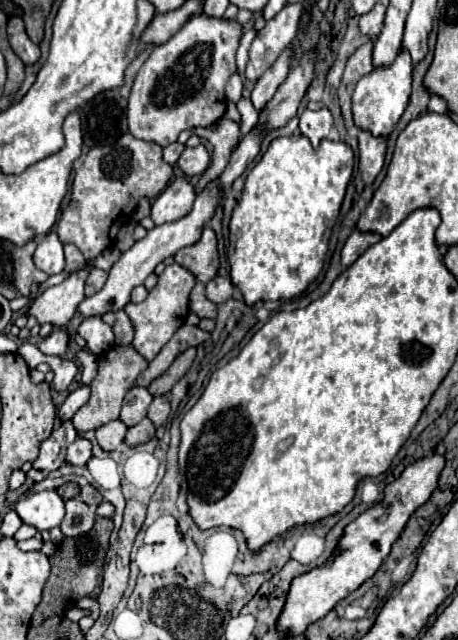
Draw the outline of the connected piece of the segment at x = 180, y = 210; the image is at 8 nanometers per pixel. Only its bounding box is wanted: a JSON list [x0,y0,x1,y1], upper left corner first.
[150,177,196,225]

